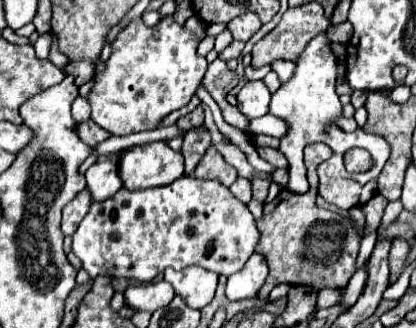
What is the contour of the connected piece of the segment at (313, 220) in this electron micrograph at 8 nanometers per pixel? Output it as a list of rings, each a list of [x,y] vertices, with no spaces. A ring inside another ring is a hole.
[[[324,143],[308,145],[304,149],[304,161],[310,184],[309,191],[299,195],[283,189],[271,203],[263,207],[263,219],[257,221],[261,239],[255,247],[265,255],[269,265],[269,277],[261,287],[257,298],[267,300],[271,289],[279,283],[305,285],[311,289],[343,289],[355,273],[355,261],[359,255],[361,231],[355,229],[349,217],[317,207],[318,165],[332,156],[332,150]]]

